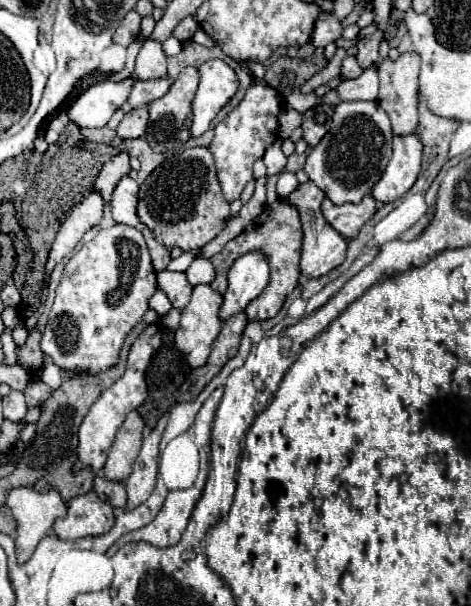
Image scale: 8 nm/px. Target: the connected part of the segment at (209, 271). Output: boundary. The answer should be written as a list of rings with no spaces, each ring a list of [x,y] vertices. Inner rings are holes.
[[[195,259],[189,269],[185,271],[187,275],[187,281],[195,287],[195,285],[207,285],[215,279],[215,267],[211,261],[205,261],[205,259]]]

